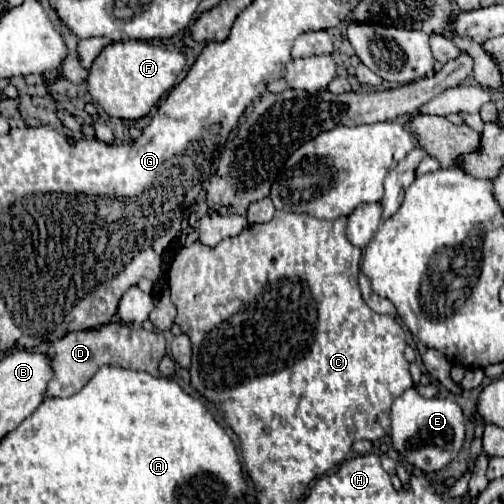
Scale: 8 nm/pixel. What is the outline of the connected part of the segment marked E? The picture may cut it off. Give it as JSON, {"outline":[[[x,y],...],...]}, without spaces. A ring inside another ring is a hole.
{"outline":[[[415,387],[407,389],[399,399],[395,399],[391,421],[393,447],[401,455],[407,455],[409,463],[425,473],[439,471],[449,465],[457,457],[465,439],[465,421],[461,407],[451,399],[425,399],[415,391]]]}

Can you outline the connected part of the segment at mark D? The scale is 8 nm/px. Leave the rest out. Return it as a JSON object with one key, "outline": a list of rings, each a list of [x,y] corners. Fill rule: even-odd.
{"outline":[[[107,323],[97,329],[87,331],[73,331],[67,333],[63,339],[57,339],[51,343],[49,355],[53,355],[53,371],[55,377],[47,385],[49,397],[69,397],[75,395],[89,379],[95,375],[95,371],[103,365],[119,365],[133,371],[145,371],[149,375],[159,377],[159,361],[165,355],[165,337],[161,331],[133,331],[125,323]]]}

